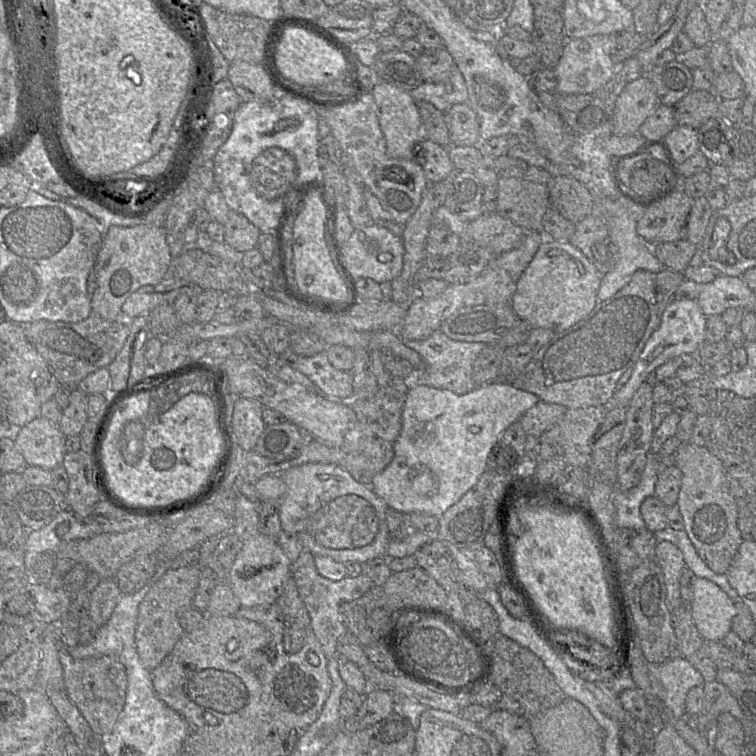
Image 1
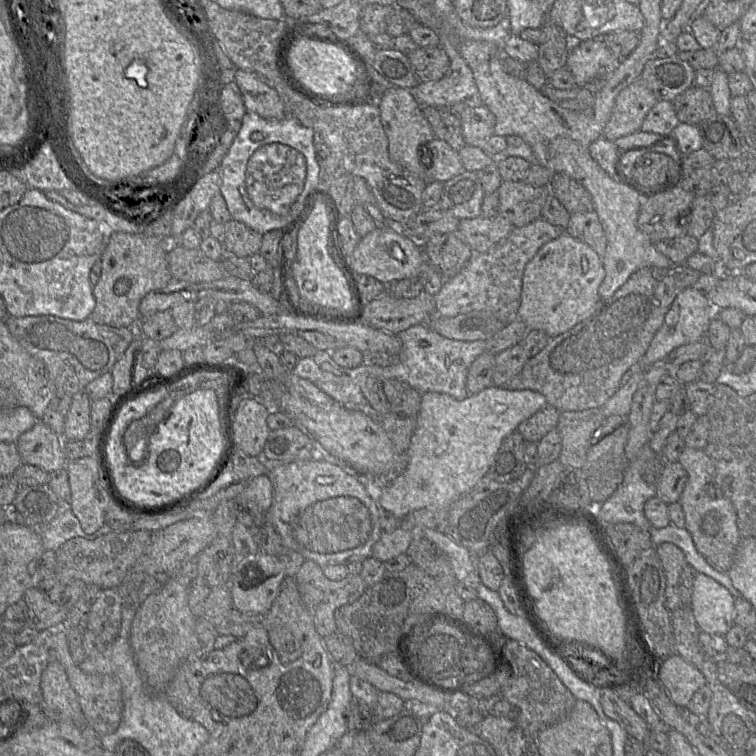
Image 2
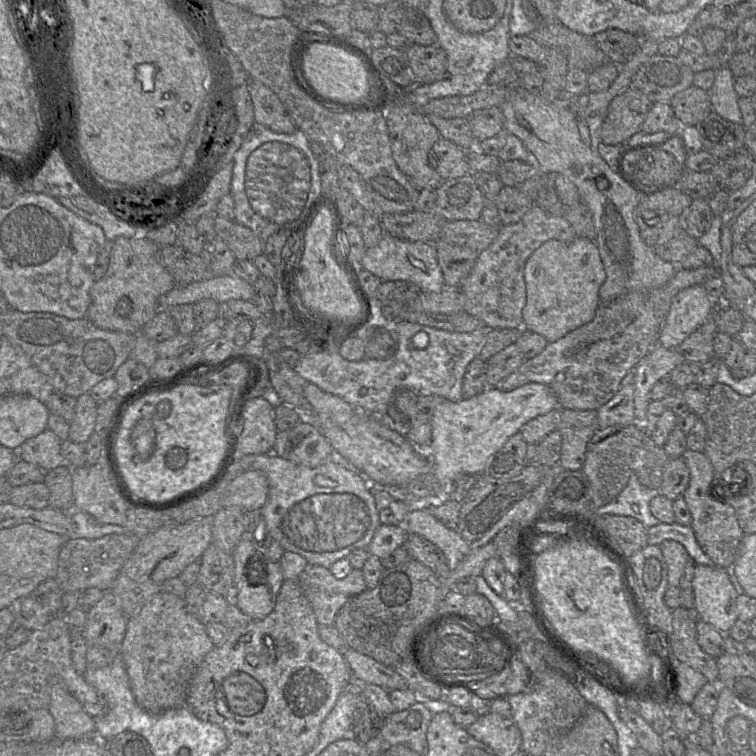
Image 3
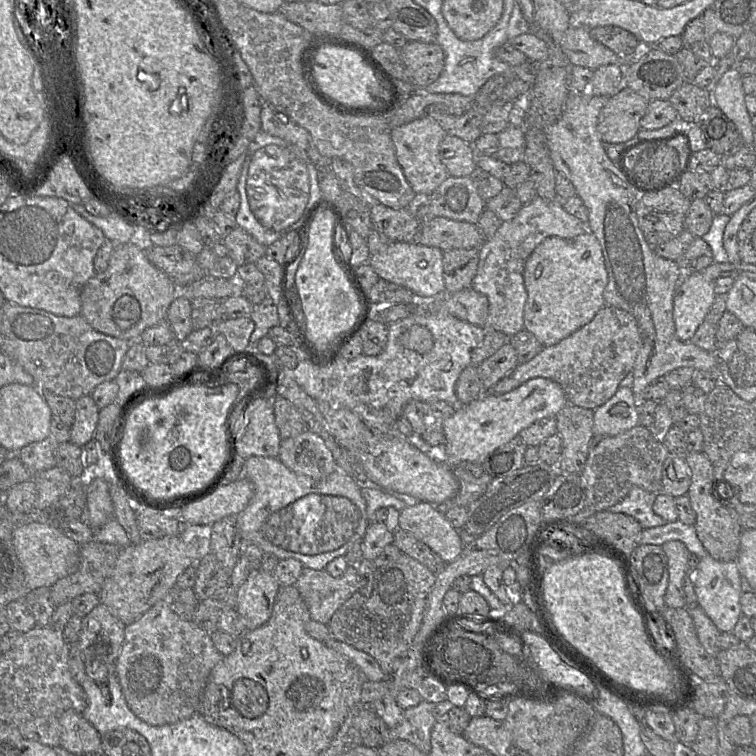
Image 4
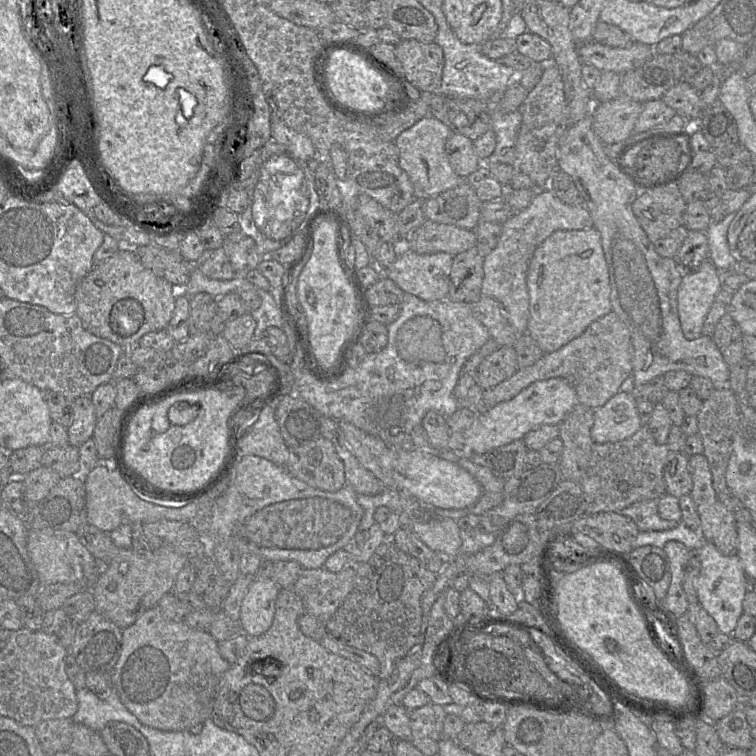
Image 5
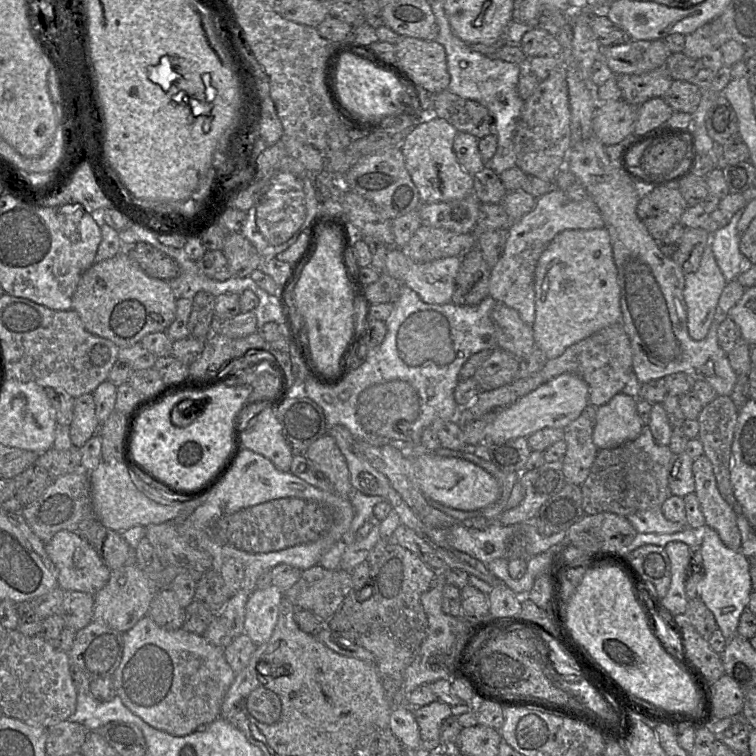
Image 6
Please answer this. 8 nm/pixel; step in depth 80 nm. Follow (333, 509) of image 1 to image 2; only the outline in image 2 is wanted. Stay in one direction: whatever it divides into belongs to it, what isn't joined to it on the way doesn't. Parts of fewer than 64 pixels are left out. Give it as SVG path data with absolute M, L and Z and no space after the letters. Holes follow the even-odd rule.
M325 455L309 460L266 462L266 475L273 484L273 502L266 512L266 521L273 524L282 537L284 547L297 551L305 559L325 567L346 563L349 559L366 559L372 555L374 544L383 530L380 525L380 507L374 499L374 480L360 476L353 468Z

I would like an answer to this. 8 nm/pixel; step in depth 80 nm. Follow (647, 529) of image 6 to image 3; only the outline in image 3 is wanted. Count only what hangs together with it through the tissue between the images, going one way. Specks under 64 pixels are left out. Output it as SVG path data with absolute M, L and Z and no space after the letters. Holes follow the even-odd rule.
M632 475L626 487L612 502L589 512L592 512L592 515L633 517L648 529L660 523L649 508L650 501L659 494L659 490L645 487L636 475Z

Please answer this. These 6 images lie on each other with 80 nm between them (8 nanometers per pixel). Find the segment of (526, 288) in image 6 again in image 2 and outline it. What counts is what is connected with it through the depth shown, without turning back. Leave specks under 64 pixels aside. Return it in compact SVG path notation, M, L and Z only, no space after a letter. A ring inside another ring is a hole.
M542 217L528 225L514 227L504 240L486 252L475 253L457 274L445 279L440 291L434 295L433 317L453 317L471 311L486 311L503 323L517 319L525 266L544 244L561 236L565 230L548 223Z

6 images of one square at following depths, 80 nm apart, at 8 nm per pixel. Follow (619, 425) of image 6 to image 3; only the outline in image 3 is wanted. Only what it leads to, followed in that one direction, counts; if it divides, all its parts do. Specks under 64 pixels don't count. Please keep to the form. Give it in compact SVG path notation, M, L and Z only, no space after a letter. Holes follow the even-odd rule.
M634 383L623 386L613 398L597 410L599 429L617 424L628 425L636 422L634 393Z

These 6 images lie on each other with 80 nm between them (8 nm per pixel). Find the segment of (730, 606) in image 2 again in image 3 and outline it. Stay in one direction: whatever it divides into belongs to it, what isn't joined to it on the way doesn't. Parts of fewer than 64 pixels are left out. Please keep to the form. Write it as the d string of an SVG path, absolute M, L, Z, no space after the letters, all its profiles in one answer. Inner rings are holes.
M699 565L692 586L695 616L727 635L738 620L736 611L738 594L730 580L728 570Z

